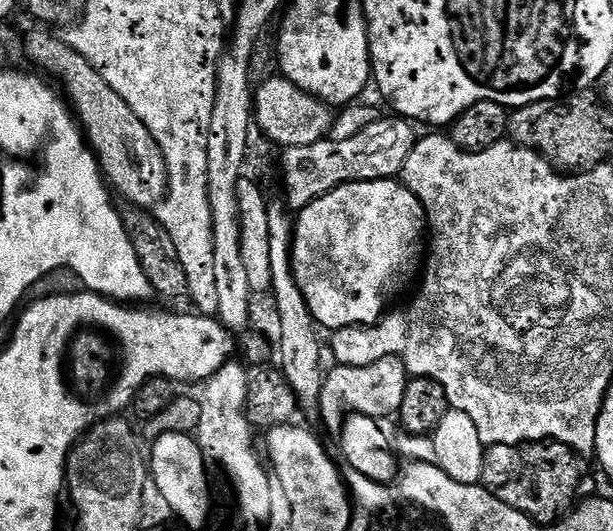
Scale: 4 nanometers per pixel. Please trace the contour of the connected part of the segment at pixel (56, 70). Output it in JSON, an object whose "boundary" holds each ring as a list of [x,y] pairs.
{"boundary":[[[34,31],[24,39],[26,55],[38,65],[36,68],[42,74],[52,78],[63,90],[89,148],[97,157],[108,188],[117,191],[116,196],[121,196],[125,203],[139,209],[149,211],[160,205],[168,189],[165,161],[143,119],[127,107],[125,100],[79,55],[79,51],[61,43],[52,32]]]}

